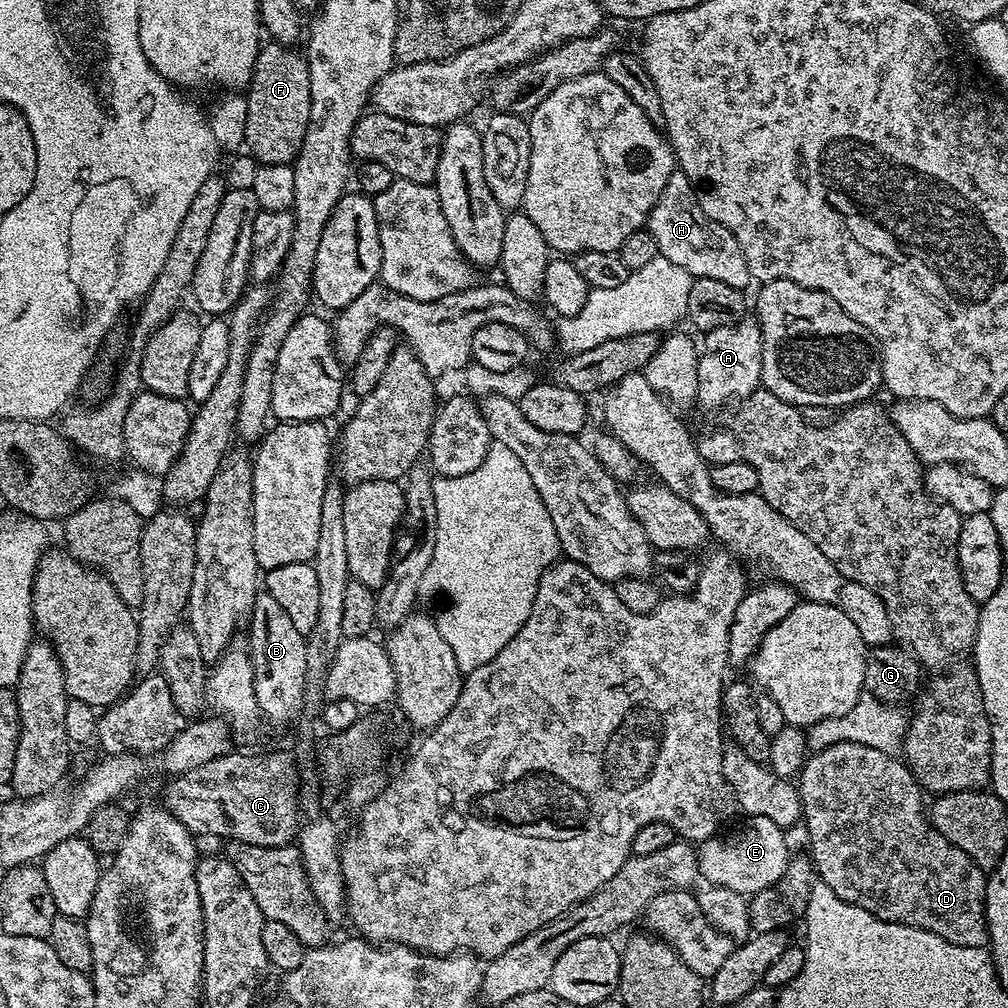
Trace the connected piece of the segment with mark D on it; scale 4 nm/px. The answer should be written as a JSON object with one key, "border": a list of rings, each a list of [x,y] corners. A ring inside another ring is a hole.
{"border":[[[838,742],[837,745],[827,746],[825,749],[812,752],[805,759],[803,768],[800,769],[798,775],[798,787],[802,816],[810,832],[809,849],[813,869],[819,873],[818,880],[825,883],[838,898],[861,907],[862,910],[869,911],[878,919],[891,924],[905,924],[911,928],[921,928],[927,932],[933,932],[938,934],[938,938],[946,938],[946,942],[954,942],[958,946],[983,948],[987,945],[988,923],[984,917],[984,895],[988,885],[986,872],[978,867],[958,846],[947,841],[932,825],[929,813],[926,811],[926,800],[924,802],[925,793],[916,783],[916,778],[912,775],[907,763],[899,755],[883,752],[872,746],[859,745],[856,742]]]}

